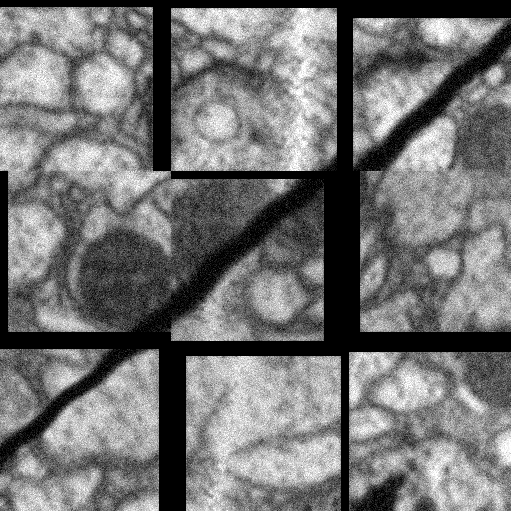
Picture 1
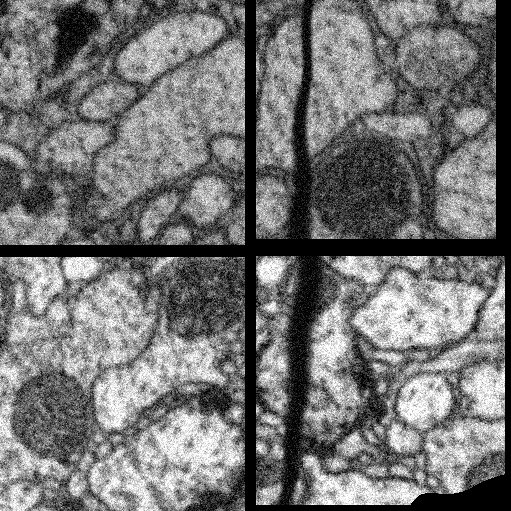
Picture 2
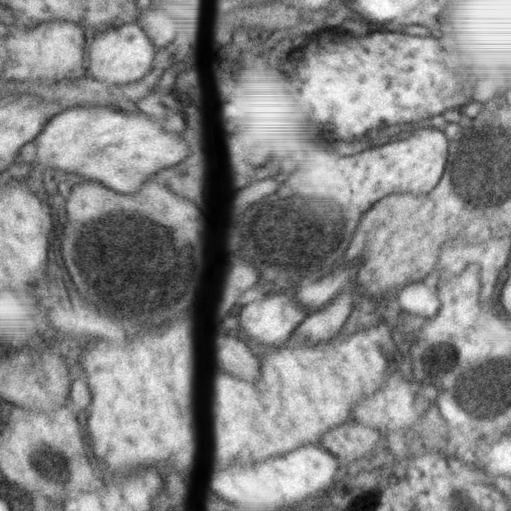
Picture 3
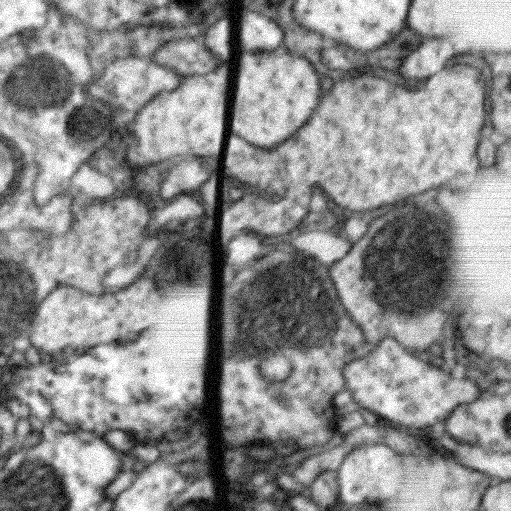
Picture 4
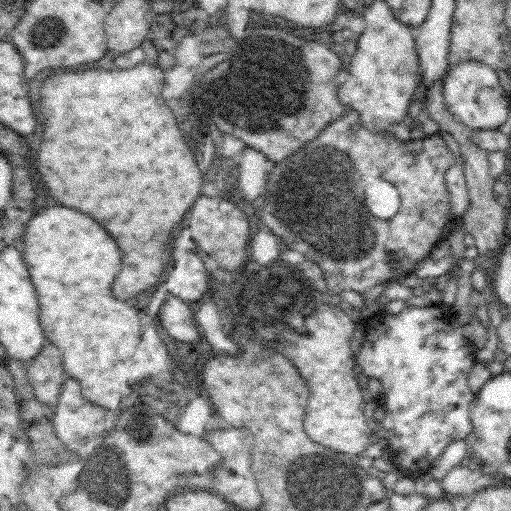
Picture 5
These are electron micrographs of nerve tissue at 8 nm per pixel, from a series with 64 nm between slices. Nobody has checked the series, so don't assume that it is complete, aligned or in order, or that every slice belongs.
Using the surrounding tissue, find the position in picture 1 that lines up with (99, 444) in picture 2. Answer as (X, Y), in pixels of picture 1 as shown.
(461, 108)

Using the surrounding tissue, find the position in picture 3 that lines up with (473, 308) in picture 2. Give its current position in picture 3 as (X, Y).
(50, 133)

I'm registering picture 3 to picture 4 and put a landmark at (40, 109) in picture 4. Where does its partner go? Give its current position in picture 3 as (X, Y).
(485, 366)

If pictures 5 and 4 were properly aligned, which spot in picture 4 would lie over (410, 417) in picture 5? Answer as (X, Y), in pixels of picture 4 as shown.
(87, 368)

